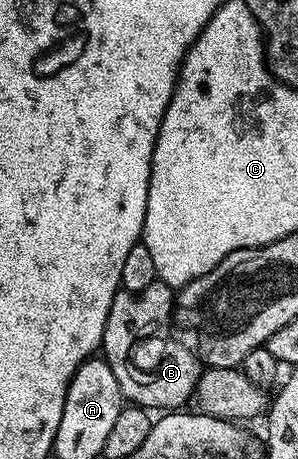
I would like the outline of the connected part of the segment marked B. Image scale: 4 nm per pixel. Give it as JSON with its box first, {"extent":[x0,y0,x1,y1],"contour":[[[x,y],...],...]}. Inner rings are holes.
{"extent":[101,282,203,410],"contour":[[[160,282],[147,286],[142,292],[118,291],[107,318],[107,326],[103,330],[101,348],[103,358],[111,366],[115,374],[115,382],[119,382],[121,395],[126,401],[146,410],[181,410],[185,404],[194,399],[197,384],[201,380],[203,365],[194,349],[183,341],[177,340],[175,329],[175,292]]]}

